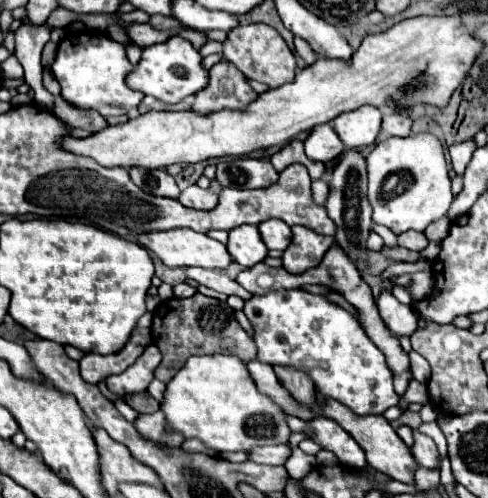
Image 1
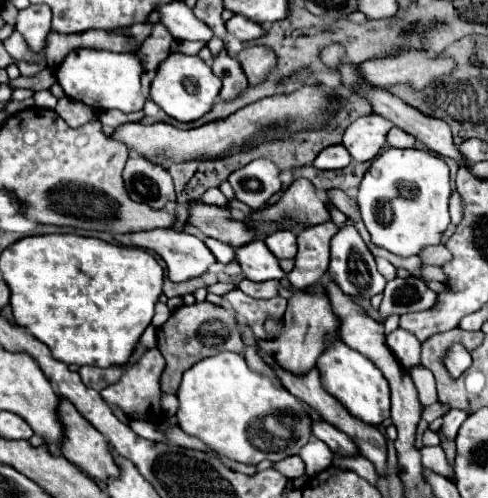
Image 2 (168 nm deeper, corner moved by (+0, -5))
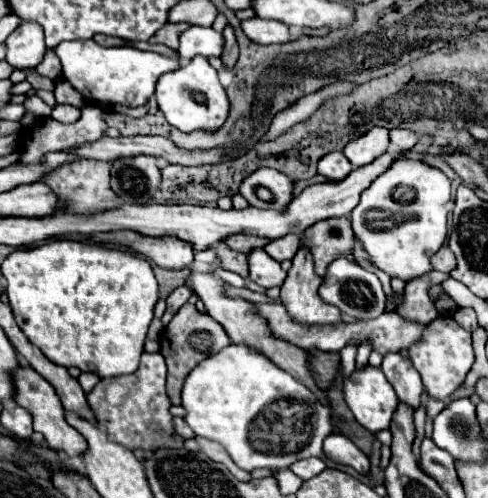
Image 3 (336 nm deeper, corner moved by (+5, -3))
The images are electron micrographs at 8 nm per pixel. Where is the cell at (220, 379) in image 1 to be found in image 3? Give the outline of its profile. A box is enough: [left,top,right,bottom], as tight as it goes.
[181,343,333,471]

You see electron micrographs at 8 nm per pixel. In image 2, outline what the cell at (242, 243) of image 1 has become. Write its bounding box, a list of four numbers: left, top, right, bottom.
[236,241,284,283]

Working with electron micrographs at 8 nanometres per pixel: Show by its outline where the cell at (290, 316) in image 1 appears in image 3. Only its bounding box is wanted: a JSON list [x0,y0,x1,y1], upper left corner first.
[343,365,399,433]

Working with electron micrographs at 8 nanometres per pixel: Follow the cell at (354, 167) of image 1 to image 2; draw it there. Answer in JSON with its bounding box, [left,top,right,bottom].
[328,219,386,299]

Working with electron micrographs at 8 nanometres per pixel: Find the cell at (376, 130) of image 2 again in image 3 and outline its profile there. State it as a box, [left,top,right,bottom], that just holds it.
[343,127,389,167]

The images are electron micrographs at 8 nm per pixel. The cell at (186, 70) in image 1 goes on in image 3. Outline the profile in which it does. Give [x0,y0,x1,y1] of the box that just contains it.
[155,57,229,133]

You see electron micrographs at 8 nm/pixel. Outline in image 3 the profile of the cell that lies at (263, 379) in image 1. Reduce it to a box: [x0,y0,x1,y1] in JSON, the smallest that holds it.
[323,433,369,475]

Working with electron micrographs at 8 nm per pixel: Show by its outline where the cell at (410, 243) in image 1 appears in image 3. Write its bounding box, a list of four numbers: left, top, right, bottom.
[431,245,455,273]

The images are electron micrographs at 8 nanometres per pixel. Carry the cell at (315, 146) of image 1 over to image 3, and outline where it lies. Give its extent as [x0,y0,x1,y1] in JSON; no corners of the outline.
[317,153,353,181]

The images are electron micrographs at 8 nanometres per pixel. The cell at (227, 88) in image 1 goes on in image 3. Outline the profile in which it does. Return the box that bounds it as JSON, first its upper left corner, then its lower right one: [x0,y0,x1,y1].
[221,25,239,71]

